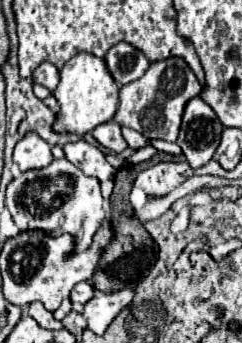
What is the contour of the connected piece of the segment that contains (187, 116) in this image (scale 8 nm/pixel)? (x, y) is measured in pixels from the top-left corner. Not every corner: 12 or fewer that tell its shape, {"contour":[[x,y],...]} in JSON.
{"contour":[[194,96],[182,116],[178,146],[190,168],[208,164],[222,124]]}

